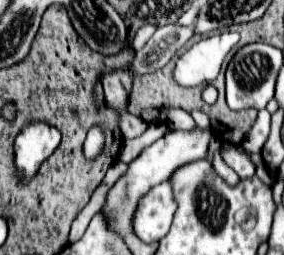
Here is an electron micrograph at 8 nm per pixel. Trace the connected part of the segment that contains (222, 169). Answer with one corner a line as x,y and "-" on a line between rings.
222,147
220,149
216,149
216,153
214,153
214,161
212,161
212,167
216,169
216,173
224,179
224,181
228,181
230,185
236,185
238,181
240,181
240,177
222,161

